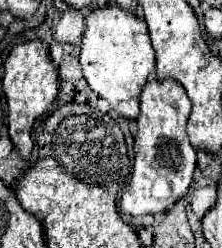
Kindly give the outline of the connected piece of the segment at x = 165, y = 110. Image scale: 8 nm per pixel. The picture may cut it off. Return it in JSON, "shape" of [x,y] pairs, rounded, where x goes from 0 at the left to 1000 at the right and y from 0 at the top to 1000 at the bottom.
{"shape":[[[676,315],[649,339],[649,363],[631,379],[631,460],[613,476],[622,532],[604,548],[595,718],[541,798],[541,839],[559,863],[658,871],[658,863],[703,863],[703,855],[757,855],[793,823],[793,806],[847,774],[847,758],[865,742],[874,685],[883,685],[883,605],[865,597],[847,540],[838,540],[847,468],[856,468],[856,403],[847,403],[838,363],[820,355],[811,331],[793,331],[775,315],[739,315],[739,323]]]}

